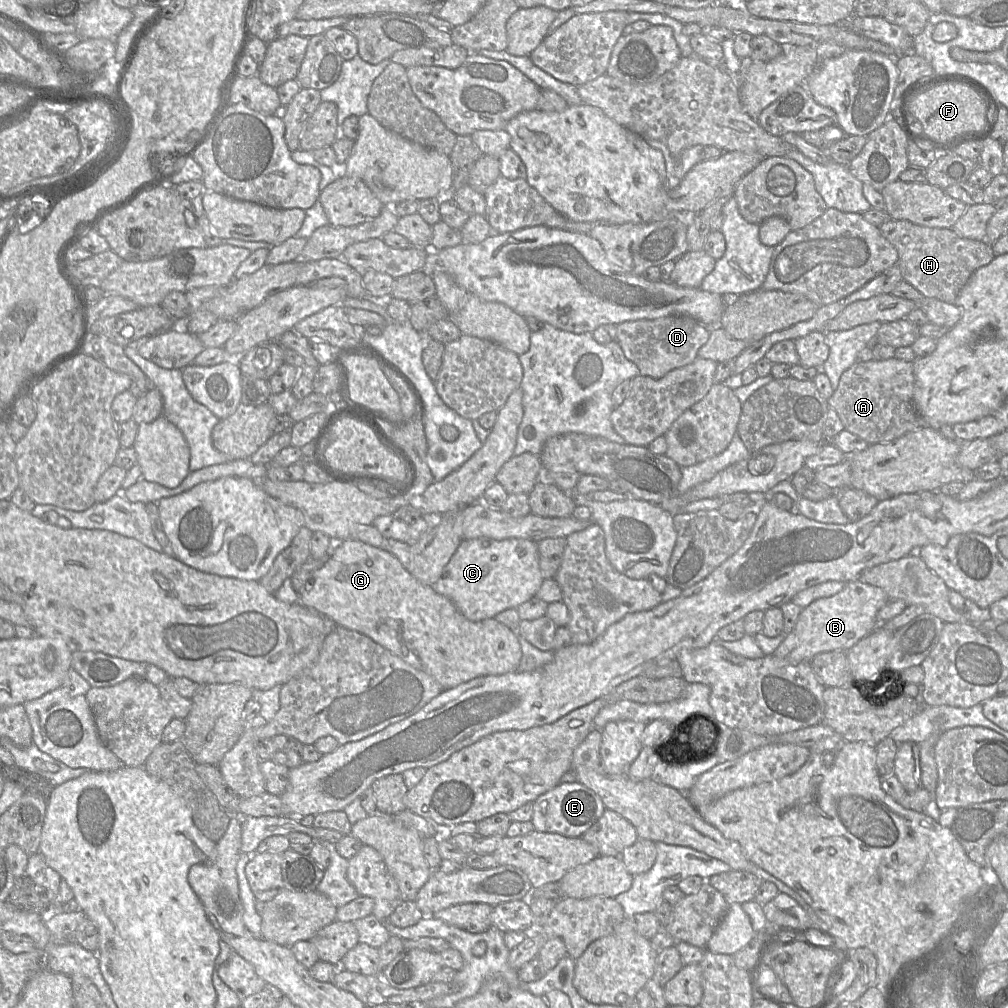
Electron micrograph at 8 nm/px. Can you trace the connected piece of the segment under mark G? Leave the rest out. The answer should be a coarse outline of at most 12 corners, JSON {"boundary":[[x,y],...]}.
{"boundary":[[334,544],[300,603],[444,690],[516,671],[517,632],[468,620],[396,556]]}

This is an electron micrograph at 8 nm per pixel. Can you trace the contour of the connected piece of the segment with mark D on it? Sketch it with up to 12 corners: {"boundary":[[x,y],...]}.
{"boundary":[[684,316],[626,321],[617,342],[655,379],[692,363],[710,328]]}

